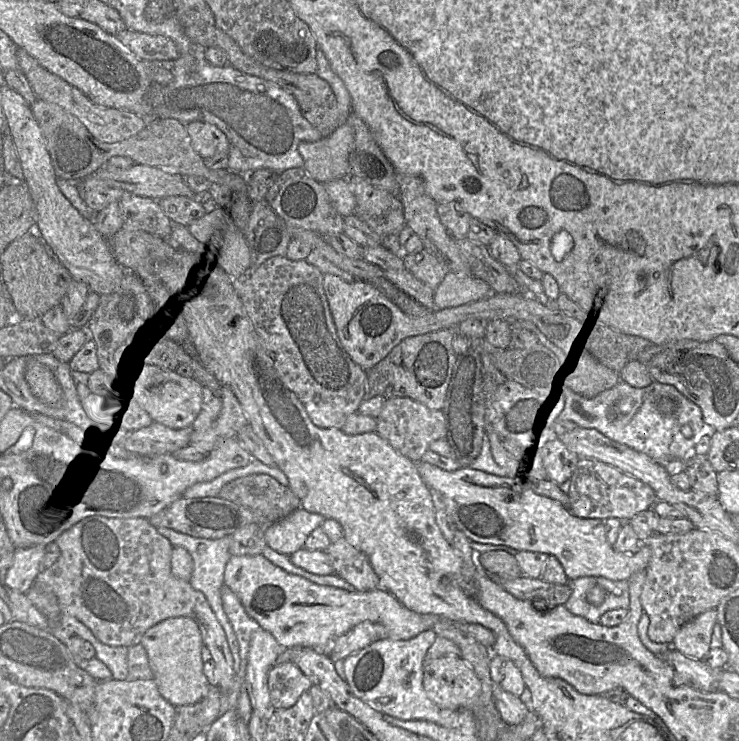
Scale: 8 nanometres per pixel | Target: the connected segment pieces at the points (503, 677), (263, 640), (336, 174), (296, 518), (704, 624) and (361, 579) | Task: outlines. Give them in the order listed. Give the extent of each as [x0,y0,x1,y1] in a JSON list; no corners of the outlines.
[[489,655,526,699],[245,627,282,712],[298,123,354,183],[265,506,324,556],[671,609,716,660],[325,537,380,592]]

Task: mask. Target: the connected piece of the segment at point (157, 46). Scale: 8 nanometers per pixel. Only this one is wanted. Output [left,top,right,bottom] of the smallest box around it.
[115,29,179,60]

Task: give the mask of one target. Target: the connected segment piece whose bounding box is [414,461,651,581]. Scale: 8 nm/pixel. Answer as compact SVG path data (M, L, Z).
M427 462L414 463L426 485L441 494L448 516L471 542L504 545L518 552L529 551L556 557L569 581L585 576L604 577L613 581L629 580L634 573L649 565L651 549L647 543L642 542L639 550L633 554L617 552L607 541L604 520L573 515L560 502L536 493L523 478L500 477L469 467L446 471Z

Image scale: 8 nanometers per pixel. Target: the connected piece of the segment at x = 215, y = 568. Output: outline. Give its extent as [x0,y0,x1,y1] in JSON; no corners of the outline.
[155,528,240,673]

